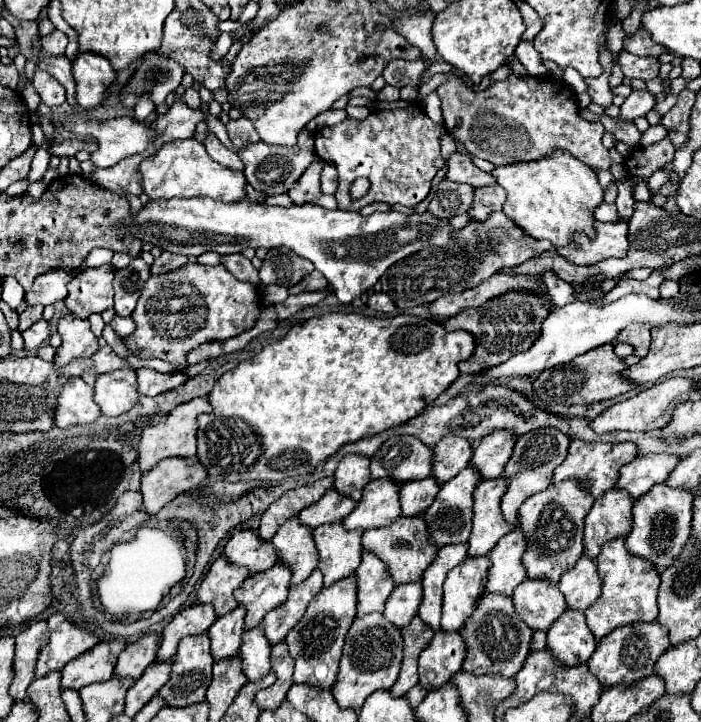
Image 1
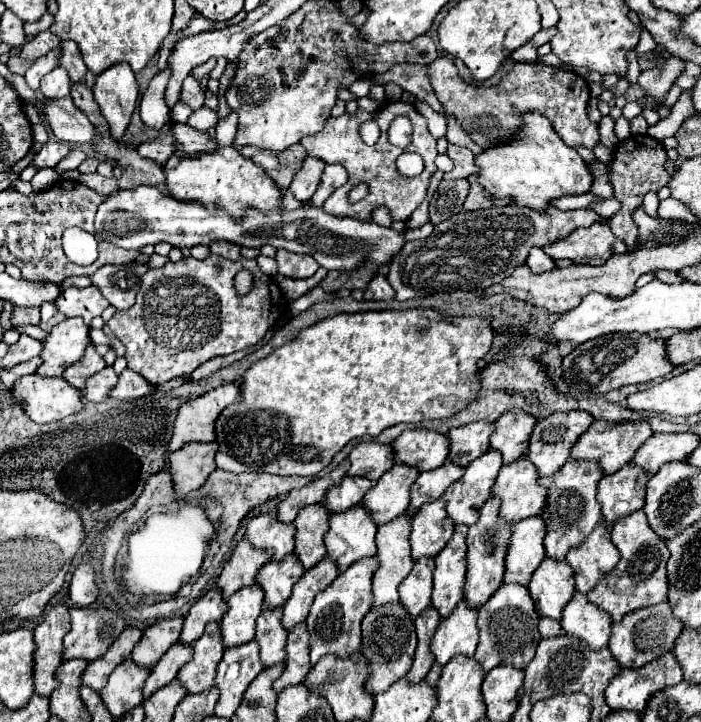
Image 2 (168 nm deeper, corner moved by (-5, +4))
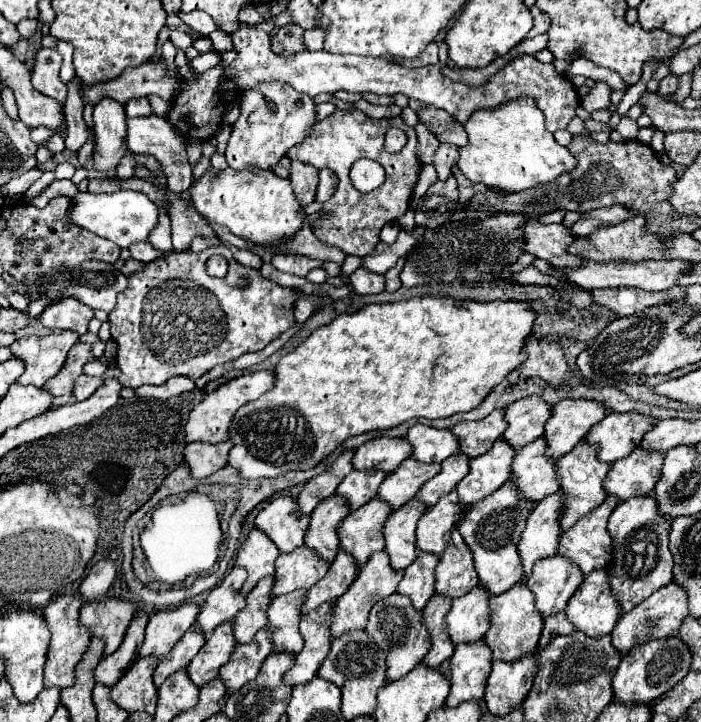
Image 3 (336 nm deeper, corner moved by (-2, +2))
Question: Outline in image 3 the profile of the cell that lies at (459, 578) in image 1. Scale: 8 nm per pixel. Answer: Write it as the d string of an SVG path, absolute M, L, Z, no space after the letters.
M507 480L497 492L483 498L481 502L465 508L465 514L457 526L465 544L473 552L475 570L479 576L479 586L485 588L491 596L507 592L511 586L523 580L523 564L517 554L517 542L525 528L525 520L535 504L521 500L517 496L515 484Z

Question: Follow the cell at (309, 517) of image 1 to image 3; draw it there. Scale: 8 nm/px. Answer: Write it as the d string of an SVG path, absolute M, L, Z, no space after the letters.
M353 470L339 484L337 494L347 500L351 510L357 510L363 504L367 504L371 498L375 498L377 488L383 482L383 478L385 478L385 472L381 472L381 470L371 470L371 472Z

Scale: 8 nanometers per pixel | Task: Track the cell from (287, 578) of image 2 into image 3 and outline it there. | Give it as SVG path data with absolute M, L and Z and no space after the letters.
M305 546L295 548L289 554L281 554L275 562L275 584L271 596L275 598L295 590L307 590L325 576L327 568L329 564Z

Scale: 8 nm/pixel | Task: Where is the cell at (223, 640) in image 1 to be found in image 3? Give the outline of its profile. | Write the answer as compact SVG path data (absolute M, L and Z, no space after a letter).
M273 576L259 580L259 584L245 596L245 608L233 620L233 634L239 644L247 644L265 626L265 610L271 602Z

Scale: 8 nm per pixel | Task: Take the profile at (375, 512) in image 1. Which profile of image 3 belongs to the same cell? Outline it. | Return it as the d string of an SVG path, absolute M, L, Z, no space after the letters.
M407 458L403 460L403 464L399 464L395 472L385 476L385 480L379 486L377 498L387 502L391 510L397 510L403 504L407 504L419 492L419 488L439 470L439 464L425 464L415 458Z

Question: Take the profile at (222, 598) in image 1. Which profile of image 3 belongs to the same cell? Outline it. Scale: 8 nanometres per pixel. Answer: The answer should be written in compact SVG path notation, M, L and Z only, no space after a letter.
M251 530L249 536L245 538L245 542L241 544L237 558L235 558L235 566L245 568L249 572L247 580L243 582L241 590L243 596L247 592L251 592L251 588L265 576L271 576L275 572L275 560L279 556L279 550L275 548L275 544L265 536L265 532L261 530Z

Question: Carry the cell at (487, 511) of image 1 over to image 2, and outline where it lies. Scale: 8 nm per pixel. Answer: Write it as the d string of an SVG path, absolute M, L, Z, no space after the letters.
M526 456L502 466L492 494L502 498L500 514L510 524L536 516L546 504L546 488L538 484L538 470Z

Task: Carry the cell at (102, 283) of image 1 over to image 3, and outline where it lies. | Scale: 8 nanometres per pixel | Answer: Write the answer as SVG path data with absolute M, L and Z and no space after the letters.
M63 298L43 310L39 316L41 324L57 330L75 330L79 334L87 332L89 320L93 318L93 310L87 308L81 300Z

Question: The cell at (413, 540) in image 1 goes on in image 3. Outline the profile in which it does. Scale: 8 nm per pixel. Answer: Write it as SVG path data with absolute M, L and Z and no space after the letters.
M449 492L435 506L425 510L417 526L415 546L419 552L441 554L451 540L453 528L457 528L463 516L463 506L459 504L457 492Z

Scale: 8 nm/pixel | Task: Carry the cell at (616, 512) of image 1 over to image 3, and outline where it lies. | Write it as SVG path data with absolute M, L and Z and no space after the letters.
M635 448L627 458L611 466L603 488L609 496L617 496L619 502L633 496L649 496L661 476L661 464L663 454Z

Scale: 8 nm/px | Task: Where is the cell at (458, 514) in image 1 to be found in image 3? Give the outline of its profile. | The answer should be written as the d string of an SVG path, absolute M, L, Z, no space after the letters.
M499 438L489 452L471 458L469 474L455 488L459 494L459 502L463 506L471 506L501 488L503 482L511 478L513 454L515 452L509 448L509 444Z

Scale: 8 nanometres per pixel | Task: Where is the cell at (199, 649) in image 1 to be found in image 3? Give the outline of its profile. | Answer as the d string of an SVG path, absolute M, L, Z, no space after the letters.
M231 622L219 624L205 640L201 652L187 666L187 674L195 686L203 686L217 678L219 668L227 664L231 652L235 648L233 626Z

